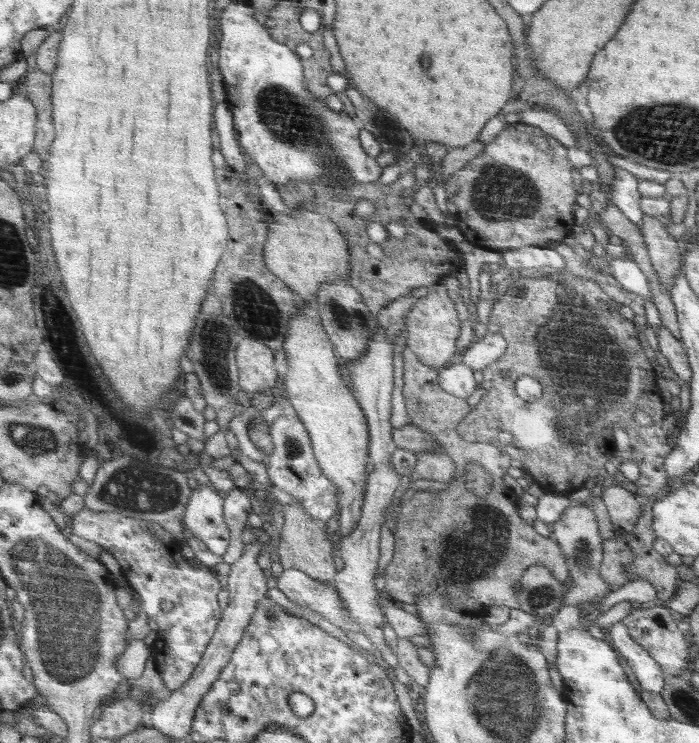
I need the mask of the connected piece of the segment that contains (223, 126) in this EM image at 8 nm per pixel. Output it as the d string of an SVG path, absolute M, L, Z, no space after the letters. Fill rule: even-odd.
M225 101L216 103L215 121L217 140L220 152L224 155L225 162L231 166L236 174L245 172L247 164L237 140L237 132L233 123L233 116Z

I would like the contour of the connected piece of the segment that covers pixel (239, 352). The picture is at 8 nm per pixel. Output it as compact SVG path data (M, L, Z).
M242 339L235 350L238 384L251 396L269 393L276 384L276 370L272 366L274 354L270 347L256 339Z

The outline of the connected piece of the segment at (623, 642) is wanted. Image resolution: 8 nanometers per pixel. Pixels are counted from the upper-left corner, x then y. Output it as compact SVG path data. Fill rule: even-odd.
M622 621L610 626L608 632L613 646L628 661L641 688L650 692L662 693L667 675L664 674L659 664L648 655L648 651L632 640Z

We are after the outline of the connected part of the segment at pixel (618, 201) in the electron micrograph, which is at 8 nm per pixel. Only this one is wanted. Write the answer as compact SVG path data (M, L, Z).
M614 167L614 182L610 186L609 200L620 209L635 225L641 224L643 212L640 210L641 194L638 190L639 180L625 169Z

